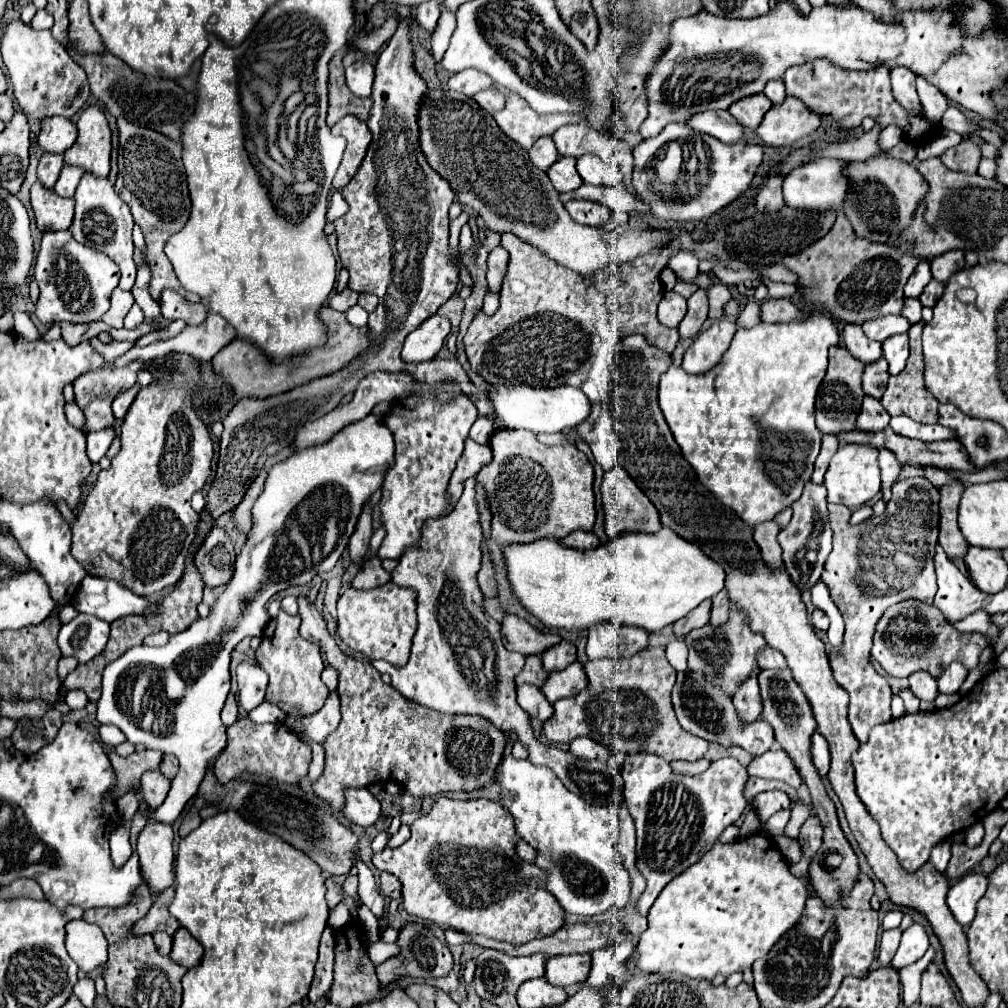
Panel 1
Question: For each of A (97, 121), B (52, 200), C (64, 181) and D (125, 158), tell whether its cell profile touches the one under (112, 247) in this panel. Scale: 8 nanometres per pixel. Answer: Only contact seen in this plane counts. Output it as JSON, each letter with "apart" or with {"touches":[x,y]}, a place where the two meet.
{"A":{"touches":[95,175]},"B":{"touches":[73,213]},"C":{"touches":[78,185]},"D":{"touches":[125,203]}}

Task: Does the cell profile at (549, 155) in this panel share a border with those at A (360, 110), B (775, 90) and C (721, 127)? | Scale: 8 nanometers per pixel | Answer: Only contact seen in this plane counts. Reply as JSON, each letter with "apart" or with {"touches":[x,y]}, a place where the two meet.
{"A":"apart","B":"apart","C":"apart"}

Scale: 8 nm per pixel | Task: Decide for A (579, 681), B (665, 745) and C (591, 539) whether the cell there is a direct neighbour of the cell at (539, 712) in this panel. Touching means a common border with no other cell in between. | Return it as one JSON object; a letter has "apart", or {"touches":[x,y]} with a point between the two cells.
{"A":{"touches":[546,697]},"B":{"touches":[552,714]},"C":"apart"}

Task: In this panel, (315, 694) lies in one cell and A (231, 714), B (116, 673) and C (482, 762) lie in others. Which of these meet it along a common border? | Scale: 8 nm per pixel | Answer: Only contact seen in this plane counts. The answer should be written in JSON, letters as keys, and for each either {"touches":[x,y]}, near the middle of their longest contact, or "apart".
{"A":"apart","B":{"touches":[265,627]},"C":{"touches":[304,637]}}

